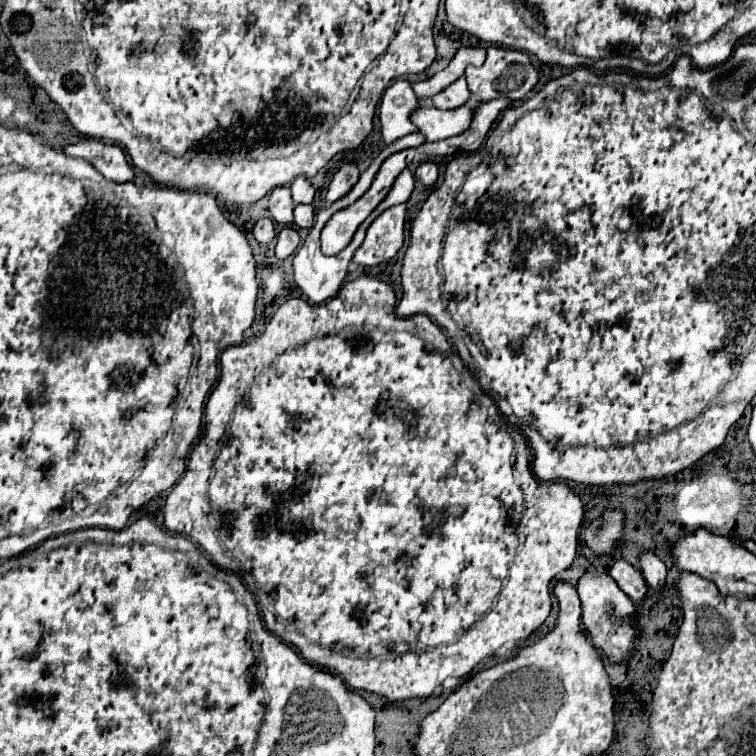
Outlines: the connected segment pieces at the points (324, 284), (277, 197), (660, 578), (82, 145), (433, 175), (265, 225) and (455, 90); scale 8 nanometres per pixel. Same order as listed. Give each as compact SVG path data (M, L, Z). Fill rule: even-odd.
M321 212L317 214L315 218L315 224L311 226L303 246L299 248L299 252L295 254L293 258L293 272L295 272L295 284L301 288L301 292L313 302L313 304L321 304L329 298L333 298L339 288L343 286L345 282L345 276L347 276L347 268L349 268L349 262L355 254L357 248L347 248L335 256L325 256L319 248L319 234L321 234Z
M281 186L281 188L275 188L271 192L271 198L269 198L269 212L271 212L271 218L283 226L291 226L293 224L293 198L291 198L291 192L287 186Z
M643 552L641 554L641 572L643 572L649 588L653 588L655 592L663 590L665 578L667 578L667 568L653 552Z
M81 140L77 144L67 144L63 152L73 158L87 160L107 180L129 182L135 176L125 160L123 150L115 144L105 144L101 140Z
M433 162L421 164L421 166L417 168L417 172L415 172L415 178L417 178L423 186L431 188L431 186L437 182L437 166L435 166Z
M261 218L257 220L257 224L253 226L253 236L259 244L269 244L275 238L275 226L271 218Z
M461 76L457 82L453 82L449 88L445 88L445 92L439 92L435 98L433 98L433 104L439 108L439 110L453 110L453 108L459 108L463 106L467 100L469 100L471 92L467 88L467 82L465 78Z

